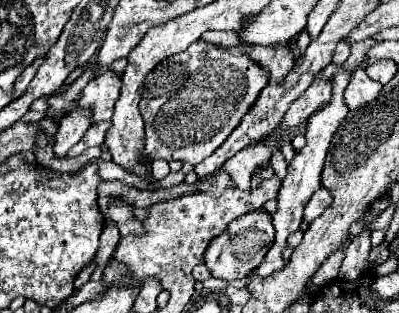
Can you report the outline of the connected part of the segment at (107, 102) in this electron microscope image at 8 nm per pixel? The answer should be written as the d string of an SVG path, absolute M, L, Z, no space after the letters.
M108 69L86 85L78 101L78 107L92 109L92 123L110 121L114 113L114 103L120 97L120 87L122 87L122 73L114 73L112 69Z

